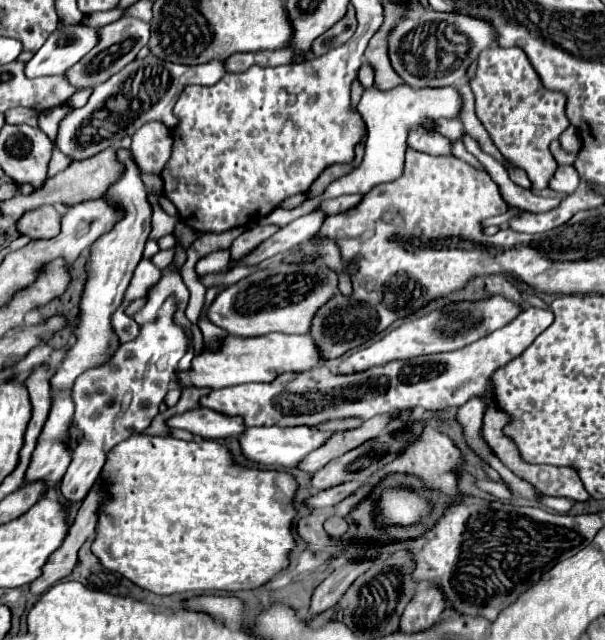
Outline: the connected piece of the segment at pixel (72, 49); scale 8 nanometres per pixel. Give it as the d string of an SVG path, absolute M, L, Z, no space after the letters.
M84 23L58 25L56 31L50 33L46 43L36 51L36 55L26 63L26 75L42 77L42 75L62 75L70 67L74 67L96 43L100 41L100 29L88 27Z

